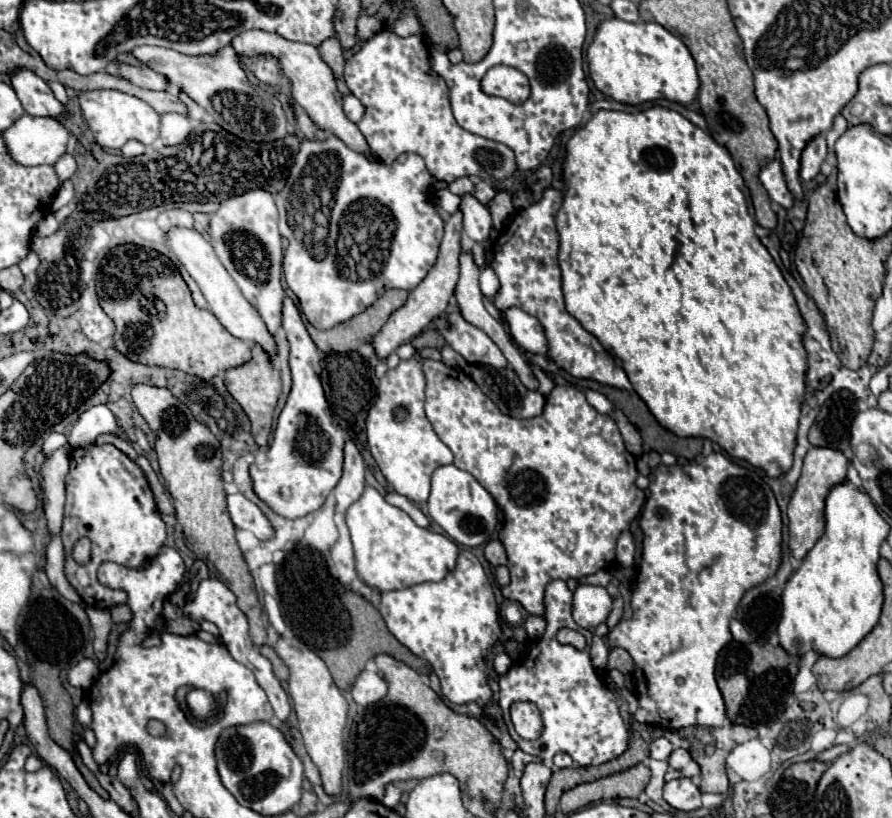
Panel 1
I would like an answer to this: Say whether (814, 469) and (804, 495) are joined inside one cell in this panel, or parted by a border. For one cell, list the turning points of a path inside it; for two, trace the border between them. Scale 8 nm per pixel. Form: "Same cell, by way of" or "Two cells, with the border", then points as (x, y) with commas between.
Same cell, by way of (816, 477)

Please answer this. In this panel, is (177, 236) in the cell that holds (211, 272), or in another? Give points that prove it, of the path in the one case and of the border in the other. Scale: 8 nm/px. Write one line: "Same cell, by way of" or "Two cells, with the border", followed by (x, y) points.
Same cell, by way of (197, 251)

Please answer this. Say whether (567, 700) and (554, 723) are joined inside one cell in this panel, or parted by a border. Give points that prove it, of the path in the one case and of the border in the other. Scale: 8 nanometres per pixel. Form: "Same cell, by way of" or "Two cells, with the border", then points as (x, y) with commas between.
Same cell, by way of (554, 715), (552, 722)

